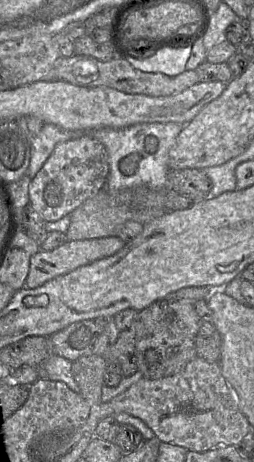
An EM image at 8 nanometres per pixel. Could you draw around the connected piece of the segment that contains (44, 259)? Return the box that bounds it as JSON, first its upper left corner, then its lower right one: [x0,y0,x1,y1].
[24,237,126,288]

